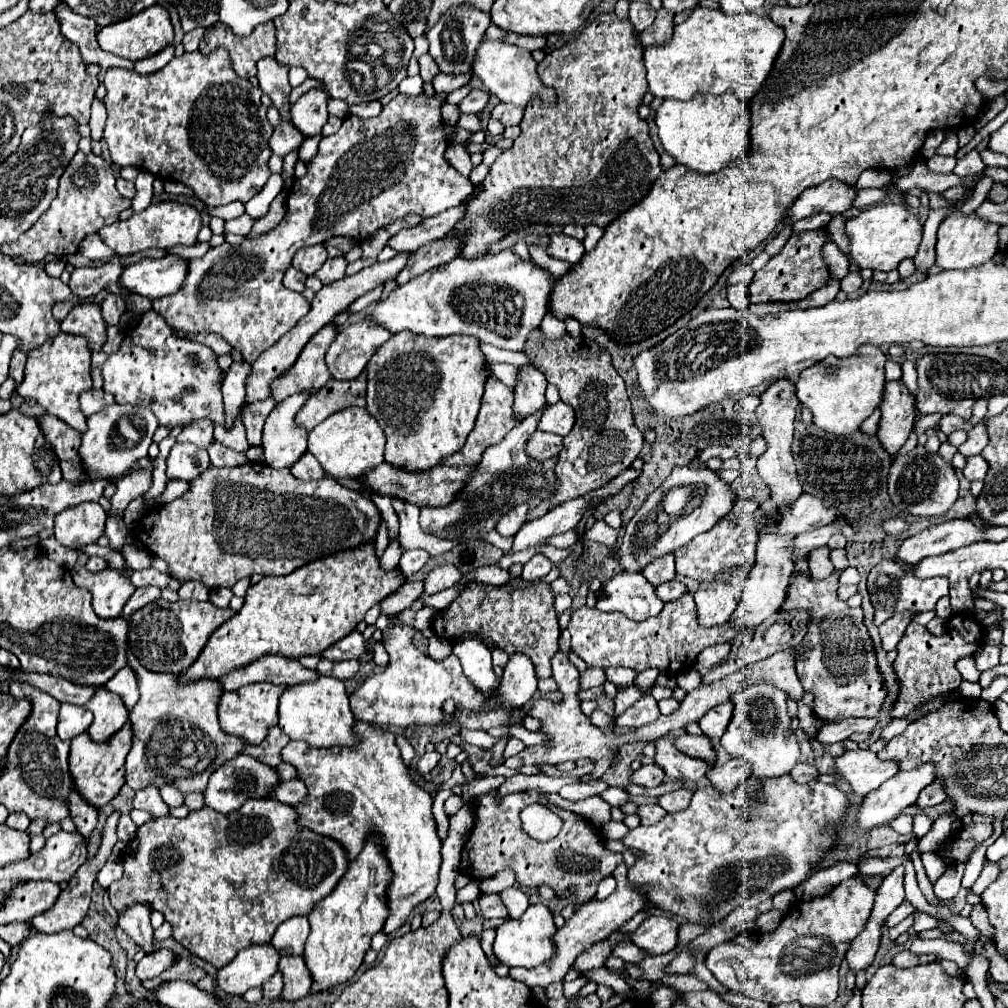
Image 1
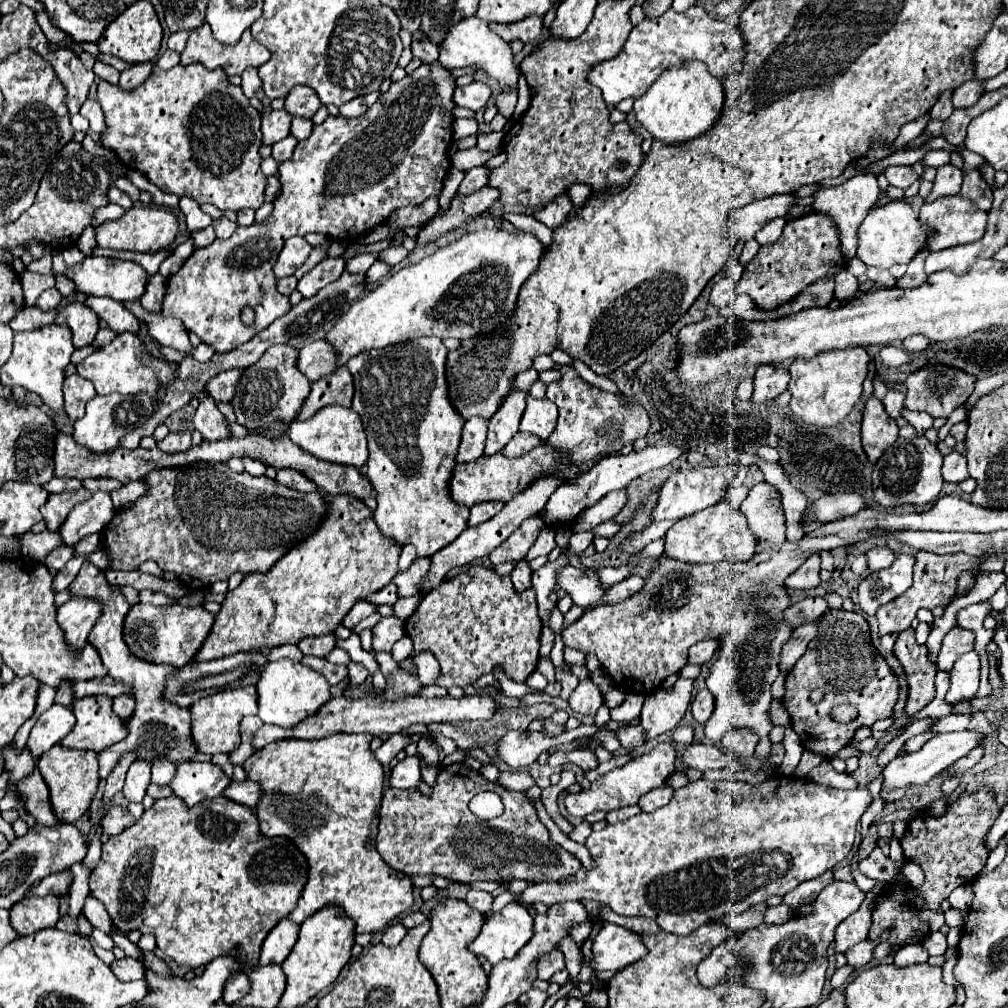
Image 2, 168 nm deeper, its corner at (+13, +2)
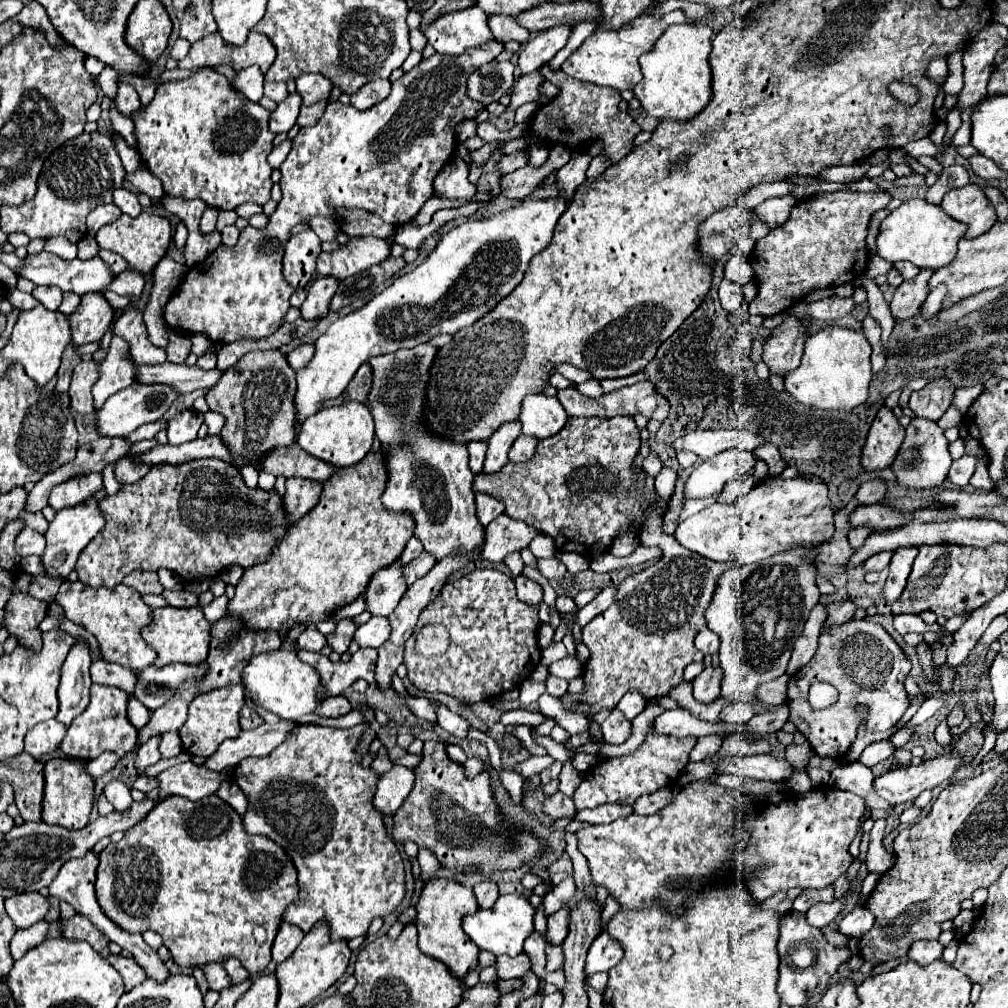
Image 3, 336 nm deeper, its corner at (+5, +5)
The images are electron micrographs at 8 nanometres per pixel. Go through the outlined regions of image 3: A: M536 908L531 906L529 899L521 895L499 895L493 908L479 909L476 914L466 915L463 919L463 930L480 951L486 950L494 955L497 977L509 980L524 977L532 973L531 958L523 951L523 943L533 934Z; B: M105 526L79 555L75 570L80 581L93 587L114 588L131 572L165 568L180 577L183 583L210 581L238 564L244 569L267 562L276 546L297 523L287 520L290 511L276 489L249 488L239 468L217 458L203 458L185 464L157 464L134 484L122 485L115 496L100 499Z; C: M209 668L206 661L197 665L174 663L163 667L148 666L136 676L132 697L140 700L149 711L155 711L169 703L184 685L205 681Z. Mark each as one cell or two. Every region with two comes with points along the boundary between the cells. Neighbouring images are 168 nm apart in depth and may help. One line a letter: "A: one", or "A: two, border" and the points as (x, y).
A: two, border (523, 952), (514, 957), (504, 954), (498, 955), (495, 958)
B: one
C: one

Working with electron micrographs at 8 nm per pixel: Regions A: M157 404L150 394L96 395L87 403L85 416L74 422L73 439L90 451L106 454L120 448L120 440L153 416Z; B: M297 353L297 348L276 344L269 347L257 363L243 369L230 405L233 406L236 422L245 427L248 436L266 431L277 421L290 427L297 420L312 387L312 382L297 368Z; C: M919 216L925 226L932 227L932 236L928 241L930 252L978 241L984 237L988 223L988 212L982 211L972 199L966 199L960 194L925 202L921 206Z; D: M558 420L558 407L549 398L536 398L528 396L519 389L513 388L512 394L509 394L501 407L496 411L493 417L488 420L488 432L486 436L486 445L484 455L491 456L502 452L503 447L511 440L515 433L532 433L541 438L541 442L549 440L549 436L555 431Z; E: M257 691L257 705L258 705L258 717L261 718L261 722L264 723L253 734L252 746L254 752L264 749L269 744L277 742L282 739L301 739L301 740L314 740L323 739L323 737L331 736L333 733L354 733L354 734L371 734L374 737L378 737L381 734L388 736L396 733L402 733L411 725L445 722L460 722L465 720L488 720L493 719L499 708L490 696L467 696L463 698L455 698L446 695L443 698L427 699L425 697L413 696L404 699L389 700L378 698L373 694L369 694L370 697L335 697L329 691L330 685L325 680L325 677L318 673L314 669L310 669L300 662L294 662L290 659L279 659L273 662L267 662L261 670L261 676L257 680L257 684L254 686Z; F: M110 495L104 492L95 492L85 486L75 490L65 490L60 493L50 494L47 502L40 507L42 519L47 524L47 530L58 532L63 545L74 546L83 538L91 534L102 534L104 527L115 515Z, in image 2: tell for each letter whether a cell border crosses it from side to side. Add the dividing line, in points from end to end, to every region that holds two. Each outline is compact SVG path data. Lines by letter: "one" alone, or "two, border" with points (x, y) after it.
A: one
B: one
C: one
D: two, border (527, 395), (525, 397), (524, 410), (518, 421), (518, 428), (520, 430)
E: two, border (332, 698), (315, 714), (289, 729), (264, 724)
F: two, border (94, 494), (78, 503), (66, 515), (58, 532)

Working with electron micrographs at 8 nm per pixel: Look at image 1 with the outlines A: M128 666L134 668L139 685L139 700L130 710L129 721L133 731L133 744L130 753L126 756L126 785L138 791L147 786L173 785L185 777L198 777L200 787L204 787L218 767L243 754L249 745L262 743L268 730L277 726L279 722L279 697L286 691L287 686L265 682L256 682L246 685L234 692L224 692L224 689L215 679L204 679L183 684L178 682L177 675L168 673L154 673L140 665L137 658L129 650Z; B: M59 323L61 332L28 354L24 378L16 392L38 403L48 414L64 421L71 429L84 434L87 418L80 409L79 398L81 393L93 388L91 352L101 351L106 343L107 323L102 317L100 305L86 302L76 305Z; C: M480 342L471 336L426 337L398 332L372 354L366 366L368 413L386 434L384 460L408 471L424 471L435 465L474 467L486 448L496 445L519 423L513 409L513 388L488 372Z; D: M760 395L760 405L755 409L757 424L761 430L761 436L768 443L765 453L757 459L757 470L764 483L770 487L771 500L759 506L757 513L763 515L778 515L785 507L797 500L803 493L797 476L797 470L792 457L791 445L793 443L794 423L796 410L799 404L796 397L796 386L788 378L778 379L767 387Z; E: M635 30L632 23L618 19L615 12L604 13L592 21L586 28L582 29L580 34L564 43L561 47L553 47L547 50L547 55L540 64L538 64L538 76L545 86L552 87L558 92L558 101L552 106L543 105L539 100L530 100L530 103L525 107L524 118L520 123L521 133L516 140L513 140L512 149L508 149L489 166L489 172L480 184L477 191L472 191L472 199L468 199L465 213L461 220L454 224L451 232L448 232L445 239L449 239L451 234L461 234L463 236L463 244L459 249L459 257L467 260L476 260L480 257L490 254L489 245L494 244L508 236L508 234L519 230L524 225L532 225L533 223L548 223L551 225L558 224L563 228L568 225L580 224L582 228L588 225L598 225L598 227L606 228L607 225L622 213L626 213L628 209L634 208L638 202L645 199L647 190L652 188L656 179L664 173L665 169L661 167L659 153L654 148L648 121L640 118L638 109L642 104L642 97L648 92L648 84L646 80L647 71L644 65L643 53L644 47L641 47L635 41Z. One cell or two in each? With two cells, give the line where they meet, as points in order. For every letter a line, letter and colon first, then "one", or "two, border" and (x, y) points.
A: two, border (225, 692), (217, 702), (218, 724), (227, 733), (234, 734), (249, 744)
B: two, border (61, 332), (82, 336), (86, 340), (87, 349), (90, 352)
C: two, border (490, 373), (483, 384), (475, 421), (465, 441), (456, 452), (445, 456), (440, 463)
D: one
E: one

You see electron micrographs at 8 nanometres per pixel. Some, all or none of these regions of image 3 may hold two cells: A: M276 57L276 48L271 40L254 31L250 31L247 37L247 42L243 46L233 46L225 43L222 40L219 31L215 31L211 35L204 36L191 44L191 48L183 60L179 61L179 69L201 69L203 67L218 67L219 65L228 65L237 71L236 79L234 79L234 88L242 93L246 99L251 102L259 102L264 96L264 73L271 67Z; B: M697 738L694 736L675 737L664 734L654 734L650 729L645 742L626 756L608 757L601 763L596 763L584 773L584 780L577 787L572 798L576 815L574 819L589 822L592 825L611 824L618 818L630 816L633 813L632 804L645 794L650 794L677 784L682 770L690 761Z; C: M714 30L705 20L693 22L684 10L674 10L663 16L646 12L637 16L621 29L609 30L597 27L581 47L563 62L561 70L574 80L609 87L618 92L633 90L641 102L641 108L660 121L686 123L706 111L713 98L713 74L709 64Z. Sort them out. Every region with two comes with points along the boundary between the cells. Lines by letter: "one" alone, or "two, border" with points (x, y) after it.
A: two, border (237, 71), (254, 64), (263, 73)
B: two, border (631, 805), (629, 803), (604, 803), (596, 807), (576, 811)
C: two, border (692, 22), (671, 24), (664, 30), (652, 50), (639, 58), (642, 77), (632, 89)

